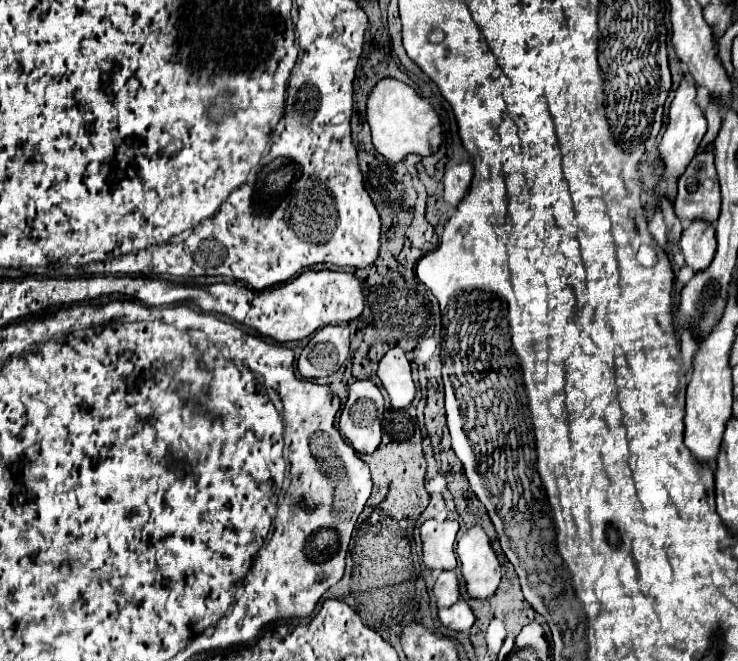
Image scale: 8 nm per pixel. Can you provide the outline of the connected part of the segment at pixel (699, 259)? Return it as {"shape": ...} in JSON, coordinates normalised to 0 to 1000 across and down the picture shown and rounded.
{"shape":[[[954,333],[935,336],[935,342],[924,351],[921,375],[927,381],[930,399],[940,411],[943,408],[954,408],[965,396],[965,390],[970,384],[967,339],[959,339]]]}

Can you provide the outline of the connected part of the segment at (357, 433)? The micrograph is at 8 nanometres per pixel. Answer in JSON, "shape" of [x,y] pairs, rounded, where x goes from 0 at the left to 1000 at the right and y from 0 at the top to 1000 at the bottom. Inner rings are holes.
{"shape":[[[482,575],[463,617],[458,651],[488,687],[512,678],[518,660],[520,602],[504,575]]]}

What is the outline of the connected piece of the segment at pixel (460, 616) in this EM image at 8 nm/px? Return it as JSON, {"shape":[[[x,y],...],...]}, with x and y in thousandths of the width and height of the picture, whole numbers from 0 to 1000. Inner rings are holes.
{"shape":[[[626,908],[626,911],[618,911],[618,914],[610,917],[610,920],[593,923],[593,938],[596,938],[599,947],[604,947],[607,953],[634,956],[637,947],[642,944],[642,929],[640,929],[640,923],[634,920],[634,914]]]}

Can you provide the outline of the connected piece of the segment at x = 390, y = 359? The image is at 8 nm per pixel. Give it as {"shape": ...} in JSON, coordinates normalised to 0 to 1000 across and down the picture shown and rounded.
{"shape":[[[528,526],[512,551],[512,572],[528,599],[531,617],[547,617],[558,608],[564,584],[556,566],[556,548],[542,526]]]}

